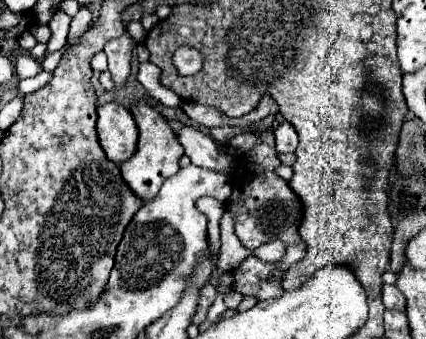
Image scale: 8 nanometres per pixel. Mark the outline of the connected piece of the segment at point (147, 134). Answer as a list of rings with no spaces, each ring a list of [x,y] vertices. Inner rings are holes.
[[[139,101],[137,105],[131,107],[131,113],[135,117],[137,129],[139,129],[139,141],[137,141],[137,151],[133,153],[133,157],[129,161],[123,161],[119,165],[121,175],[125,179],[125,183],[129,185],[129,189],[133,189],[133,193],[137,197],[141,197],[141,201],[151,201],[151,197],[155,197],[163,185],[163,181],[171,175],[175,175],[181,167],[179,167],[179,159],[183,155],[181,145],[175,139],[173,129],[167,125],[165,117],[161,117],[153,107],[149,107],[145,101]]]

